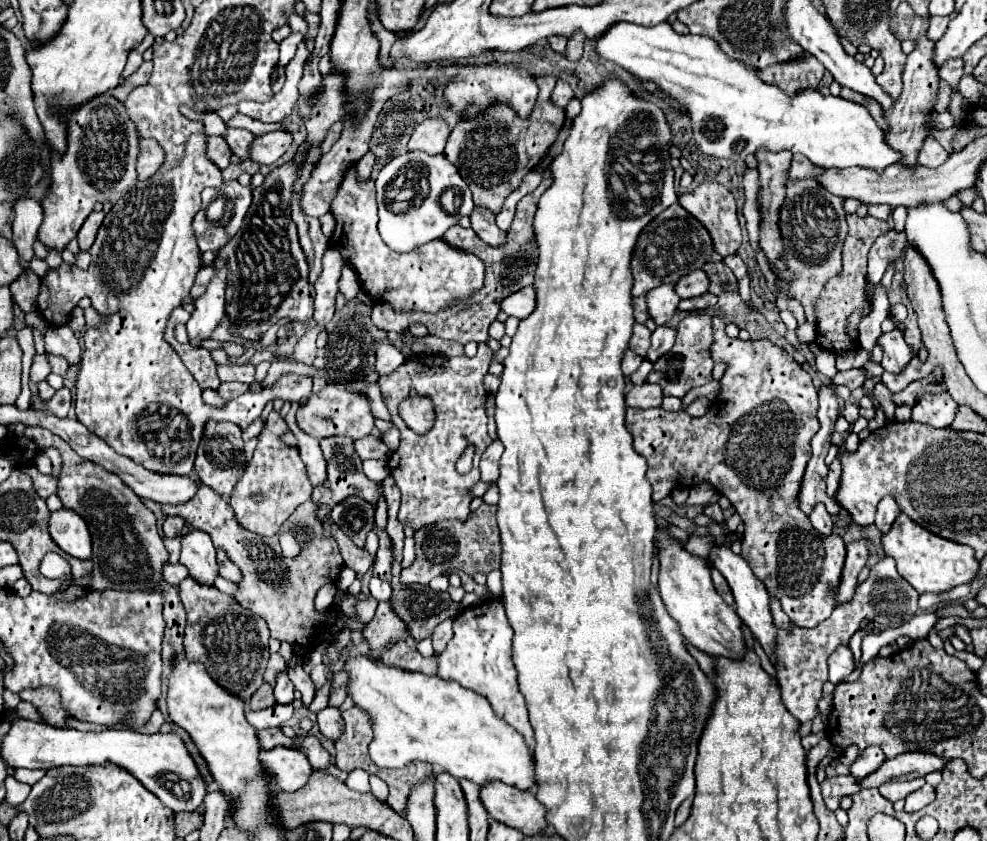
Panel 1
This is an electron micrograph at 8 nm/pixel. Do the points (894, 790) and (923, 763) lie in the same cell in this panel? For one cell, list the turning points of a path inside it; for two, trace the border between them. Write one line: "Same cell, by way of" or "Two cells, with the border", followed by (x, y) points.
Two cells, with the border (878, 788), (882, 784), (885, 784), (886, 782), (892, 780), (908, 781), (914, 778), (924, 777)

